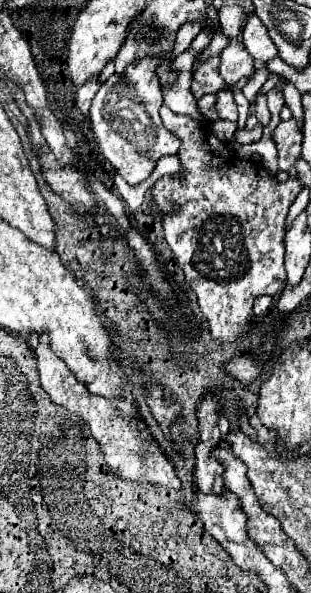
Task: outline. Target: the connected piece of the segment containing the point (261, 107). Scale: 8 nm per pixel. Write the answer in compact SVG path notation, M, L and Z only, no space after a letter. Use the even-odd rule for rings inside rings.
M260 96L258 102L256 102L256 118L258 118L260 126L266 126L270 122L270 116L272 114L270 114L270 110L266 106L266 96Z

